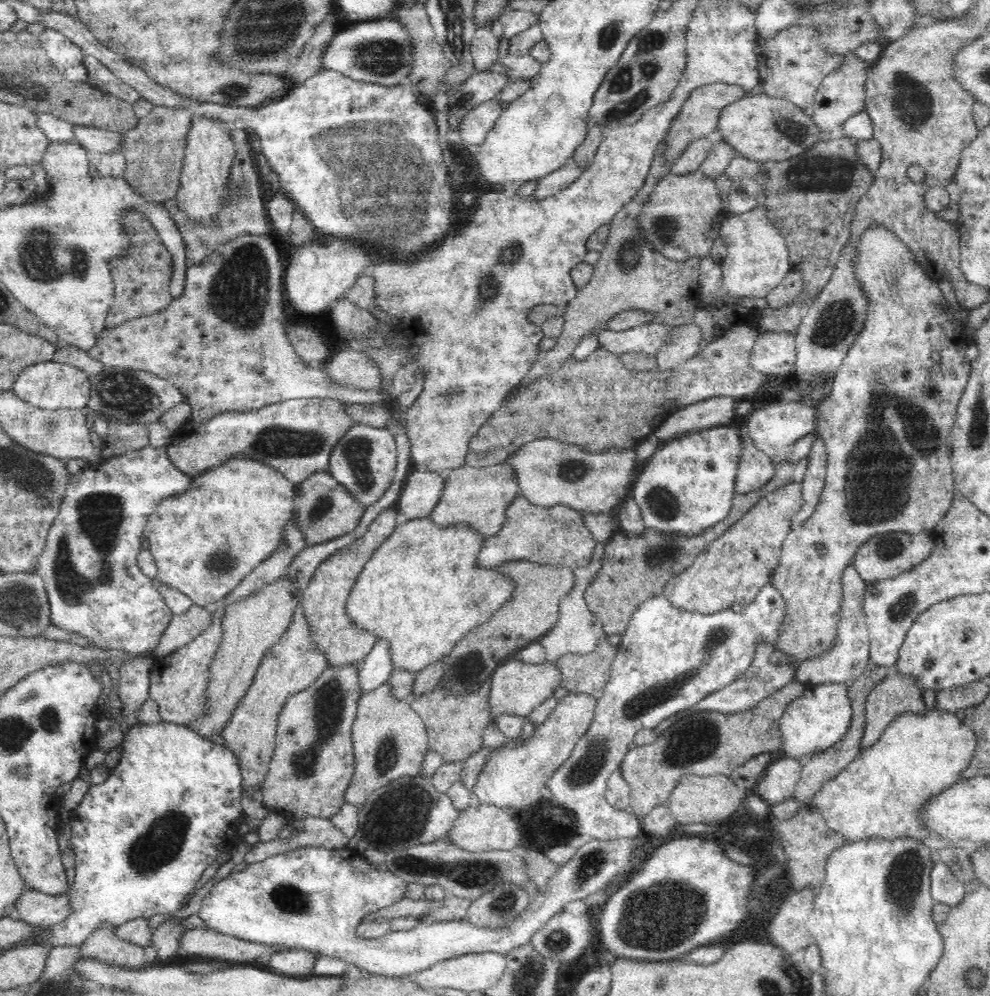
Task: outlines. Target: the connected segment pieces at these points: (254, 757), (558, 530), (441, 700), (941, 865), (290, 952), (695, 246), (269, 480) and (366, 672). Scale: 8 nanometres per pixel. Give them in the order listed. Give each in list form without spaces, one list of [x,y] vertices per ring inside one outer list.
[[[299,605],[294,610],[292,622],[290,622],[282,638],[272,646],[261,660],[252,686],[248,688],[244,700],[238,704],[238,708],[234,710],[233,715],[229,718],[229,723],[226,724],[226,728],[220,734],[224,738],[224,746],[237,756],[237,761],[241,768],[242,788],[244,791],[248,790],[248,788],[260,787],[266,778],[276,745],[278,716],[282,713],[287,700],[290,699],[290,696],[309,688],[329,668],[327,658],[323,655],[323,652],[312,646],[311,634],[312,631],[304,616],[303,608]]]
[[[520,494],[508,505],[500,532],[485,539],[477,566],[494,568],[510,560],[529,560],[534,564],[550,566],[584,567],[590,564],[597,541],[585,525],[581,512],[558,504],[550,508],[536,506]]]
[[[489,679],[478,691],[468,692],[466,695],[454,695],[446,689],[436,688],[423,696],[409,699],[414,713],[425,722],[429,748],[441,754],[443,763],[465,761],[483,747],[483,733],[492,722],[489,698],[492,682]]]
[[[935,857],[931,870],[931,897],[936,903],[950,907],[960,904],[965,896],[964,885],[944,861]]]
[[[288,949],[268,956],[267,967],[272,973],[286,977],[306,978],[313,976],[317,954],[303,949]]]
[[[699,170],[687,175],[670,172],[657,183],[650,193],[650,200],[638,216],[646,242],[660,256],[672,261],[683,262],[710,255],[714,240],[719,237],[719,219],[725,214],[724,204],[717,192],[715,181]]]
[[[249,458],[230,459],[223,466],[192,478],[190,488],[178,496],[162,500],[150,514],[144,528],[149,551],[157,564],[155,580],[179,590],[196,606],[208,606],[230,592],[266,560],[284,540],[284,526],[294,513],[295,484],[280,471]]]
[[[378,639],[360,665],[362,668],[358,672],[358,679],[360,679],[362,694],[373,692],[386,684],[394,670],[390,643],[387,640]]]

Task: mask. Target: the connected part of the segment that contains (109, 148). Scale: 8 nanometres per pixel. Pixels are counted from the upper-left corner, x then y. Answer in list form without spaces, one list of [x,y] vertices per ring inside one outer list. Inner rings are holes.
[[[74,125],[74,137],[80,146],[84,147],[90,156],[97,156],[100,153],[118,153],[122,148],[122,133],[118,131],[102,130],[93,126]]]

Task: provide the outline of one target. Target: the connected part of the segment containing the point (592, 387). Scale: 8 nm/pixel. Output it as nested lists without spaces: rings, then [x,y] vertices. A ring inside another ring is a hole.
[[[736,326],[728,334],[712,340],[701,354],[672,370],[652,368],[636,372],[626,368],[620,356],[602,348],[594,350],[586,360],[570,358],[556,372],[532,384],[521,384],[508,394],[502,406],[472,436],[465,465],[501,464],[517,448],[538,439],[578,444],[586,452],[608,452],[612,448],[619,452],[630,450],[685,406],[714,396],[734,396],[740,400],[778,378],[750,366],[751,348],[758,335],[750,326]],[[606,412],[608,416],[612,414],[610,424],[596,424],[606,422]]]

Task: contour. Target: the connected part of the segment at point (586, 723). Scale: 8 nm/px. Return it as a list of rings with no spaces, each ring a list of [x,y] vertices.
[[[571,694],[560,700],[557,708],[549,714],[548,720],[536,725],[536,733],[528,741],[508,740],[502,748],[495,750],[482,772],[478,774],[473,794],[476,804],[492,804],[498,808],[524,810],[542,800],[546,781],[570,756],[578,740],[592,724],[597,700],[586,694]]]

